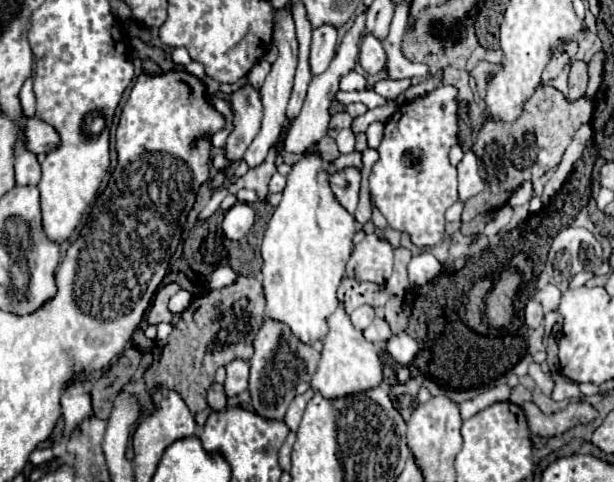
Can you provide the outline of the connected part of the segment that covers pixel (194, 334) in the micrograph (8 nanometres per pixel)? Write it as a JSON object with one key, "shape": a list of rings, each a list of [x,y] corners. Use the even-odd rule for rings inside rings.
{"shape":[[[241,276],[237,284],[213,290],[207,296],[197,296],[191,306],[181,314],[169,338],[157,340],[153,366],[145,374],[147,388],[169,388],[181,394],[193,414],[207,408],[207,388],[213,384],[219,366],[233,360],[249,360],[253,356],[253,338],[265,316],[265,296],[259,278]],[[239,300],[247,300],[241,310],[235,310]]]}

